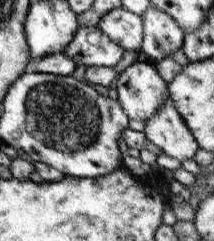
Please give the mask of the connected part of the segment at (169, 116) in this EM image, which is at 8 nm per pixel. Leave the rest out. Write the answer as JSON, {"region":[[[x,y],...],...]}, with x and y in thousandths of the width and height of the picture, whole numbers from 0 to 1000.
{"region":[[[776,419],[673,519],[678,577],[766,643],[832,672],[902,664],[925,618],[888,539],[860,523],[799,419]]]}

